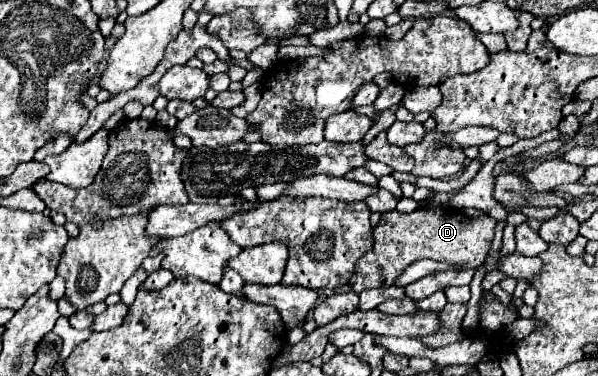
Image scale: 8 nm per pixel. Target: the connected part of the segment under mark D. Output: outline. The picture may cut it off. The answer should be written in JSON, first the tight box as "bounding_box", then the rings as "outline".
{"bounding_box":[349,205,497,293],"outline":[[[421,205],[413,213],[383,213],[379,225],[373,227],[373,249],[355,265],[355,275],[351,275],[349,287],[355,293],[375,287],[391,287],[395,279],[409,267],[409,263],[415,263],[419,259],[449,261],[477,269],[491,249],[495,225],[497,221],[489,215],[471,219],[451,205]]]}

